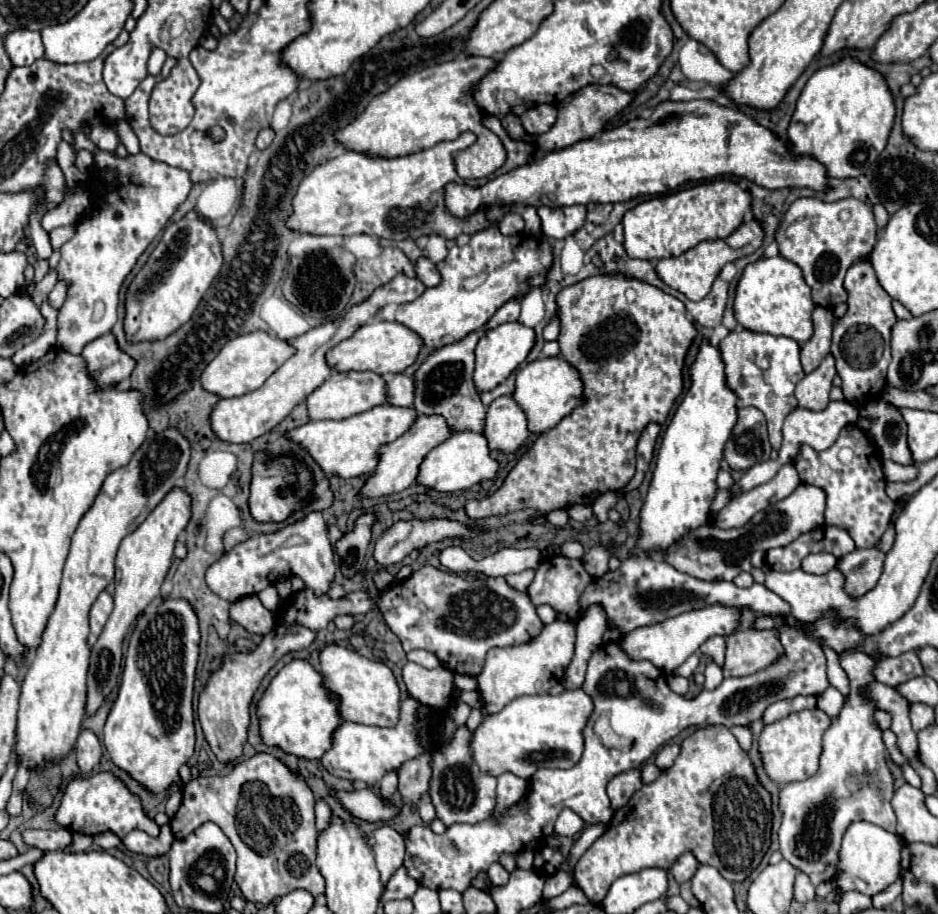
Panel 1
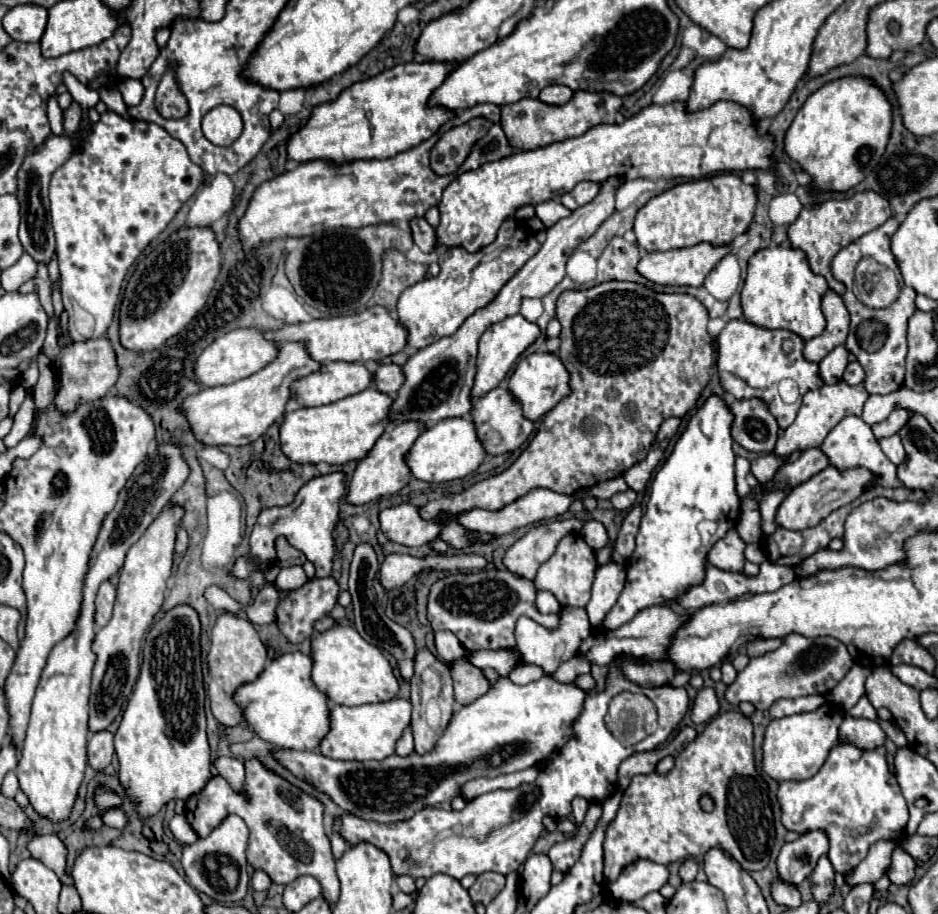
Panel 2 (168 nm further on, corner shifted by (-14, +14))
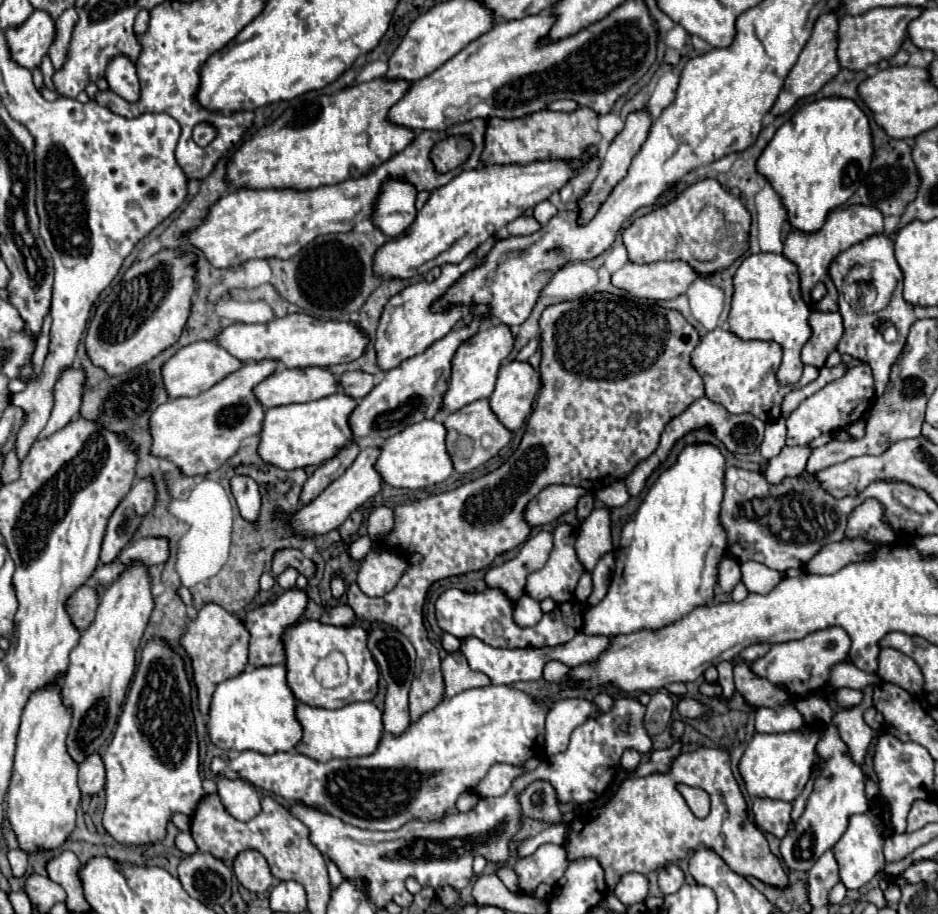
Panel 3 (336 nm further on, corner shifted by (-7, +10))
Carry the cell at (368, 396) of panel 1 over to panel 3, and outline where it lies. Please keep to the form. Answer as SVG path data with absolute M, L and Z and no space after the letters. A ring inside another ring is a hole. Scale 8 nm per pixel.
M278 368L256 386L262 408L312 402L338 392L338 380L324 368Z

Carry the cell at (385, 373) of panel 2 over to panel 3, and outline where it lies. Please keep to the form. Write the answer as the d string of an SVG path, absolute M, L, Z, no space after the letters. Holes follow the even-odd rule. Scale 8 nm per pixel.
M344 372L338 378L338 386L344 394L352 396L354 400L360 400L374 388L374 376L366 372Z

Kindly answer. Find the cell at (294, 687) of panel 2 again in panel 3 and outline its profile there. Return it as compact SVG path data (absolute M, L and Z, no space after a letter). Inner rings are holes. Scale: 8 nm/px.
M284 666L248 668L240 676L216 686L212 696L206 732L222 750L254 750L260 754L276 754L294 750L302 738L302 726L294 716L296 698L286 684Z

